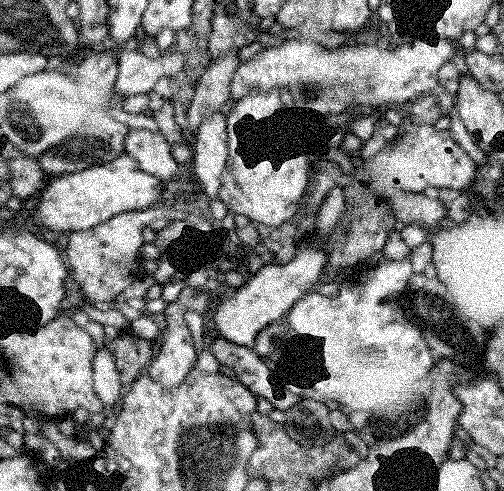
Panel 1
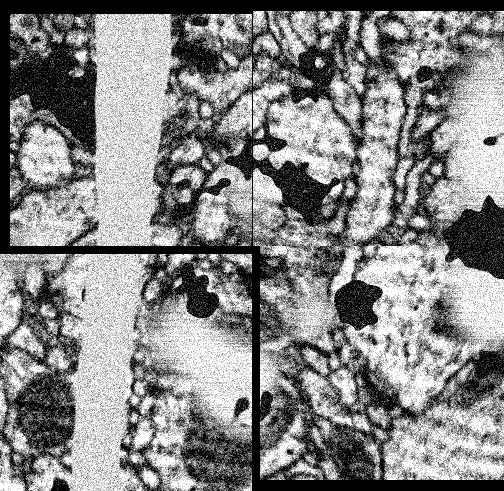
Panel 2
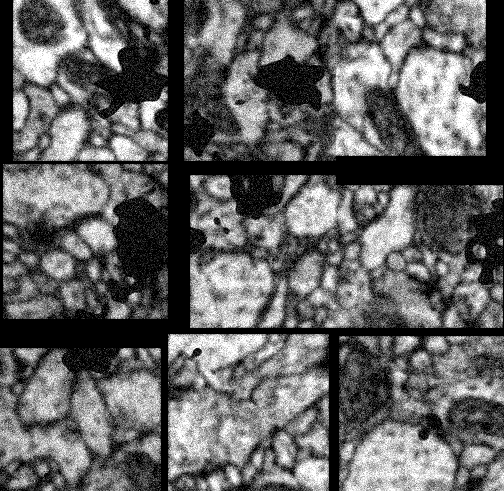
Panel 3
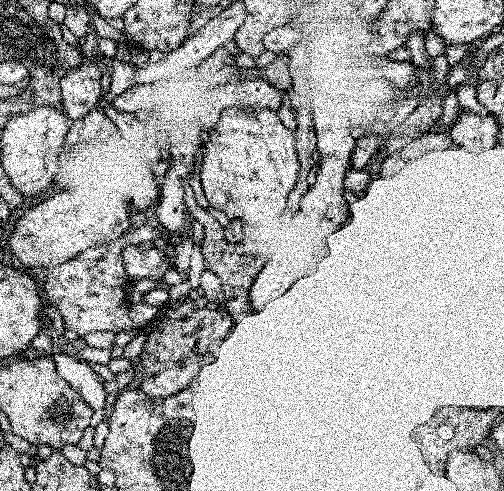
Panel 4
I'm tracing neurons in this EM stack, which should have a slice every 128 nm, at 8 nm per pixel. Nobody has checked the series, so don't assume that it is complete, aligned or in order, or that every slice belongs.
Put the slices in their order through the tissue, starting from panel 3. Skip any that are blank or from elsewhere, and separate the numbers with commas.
3, 1, 4, 2

